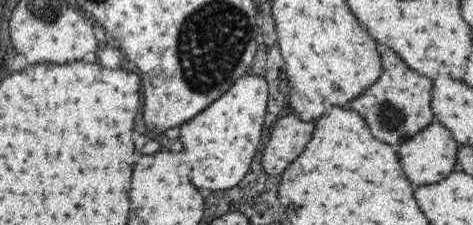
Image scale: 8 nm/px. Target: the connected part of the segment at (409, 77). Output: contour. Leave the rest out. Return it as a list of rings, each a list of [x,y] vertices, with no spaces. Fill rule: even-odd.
[[[378,44],[378,50],[384,62],[384,72],[372,86],[364,90],[356,100],[352,100],[350,106],[352,110],[360,112],[376,138],[380,138],[380,130],[384,130],[388,138],[412,138],[414,134],[436,122],[431,107],[433,79],[414,72],[388,46]]]

